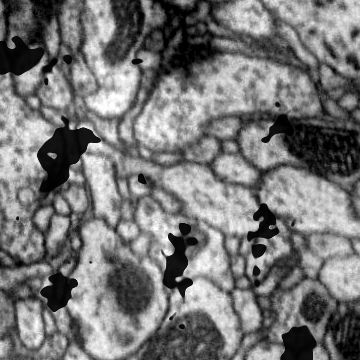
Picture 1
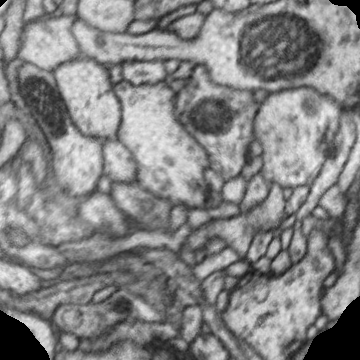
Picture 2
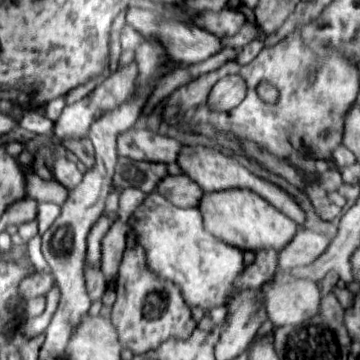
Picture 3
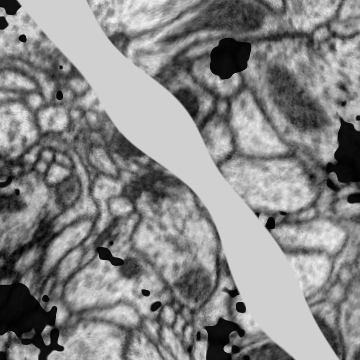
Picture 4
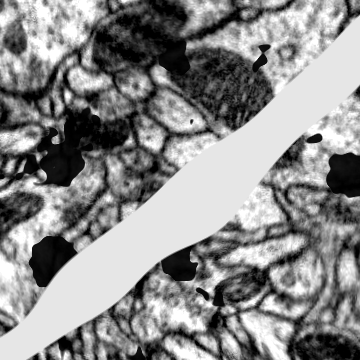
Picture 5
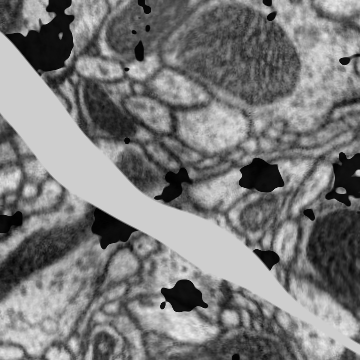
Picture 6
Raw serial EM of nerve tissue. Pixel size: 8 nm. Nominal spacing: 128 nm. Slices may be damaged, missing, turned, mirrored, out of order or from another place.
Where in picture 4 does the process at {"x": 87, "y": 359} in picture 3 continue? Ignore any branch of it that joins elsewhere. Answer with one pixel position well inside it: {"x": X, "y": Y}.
{"x": 62, "y": 317}

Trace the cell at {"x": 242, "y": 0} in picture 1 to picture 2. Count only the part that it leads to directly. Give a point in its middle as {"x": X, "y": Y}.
{"x": 14, "y": 277}

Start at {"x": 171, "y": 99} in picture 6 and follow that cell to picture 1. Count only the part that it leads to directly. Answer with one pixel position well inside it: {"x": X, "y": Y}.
{"x": 344, "y": 158}

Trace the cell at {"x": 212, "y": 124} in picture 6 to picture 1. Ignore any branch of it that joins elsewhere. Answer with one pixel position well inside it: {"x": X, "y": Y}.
{"x": 310, "y": 205}

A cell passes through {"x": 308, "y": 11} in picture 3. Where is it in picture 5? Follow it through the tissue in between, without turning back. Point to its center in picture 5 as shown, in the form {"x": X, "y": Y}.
{"x": 262, "y": 1}

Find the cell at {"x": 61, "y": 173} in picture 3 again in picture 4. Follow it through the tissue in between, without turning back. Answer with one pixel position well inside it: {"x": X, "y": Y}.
{"x": 99, "y": 158}

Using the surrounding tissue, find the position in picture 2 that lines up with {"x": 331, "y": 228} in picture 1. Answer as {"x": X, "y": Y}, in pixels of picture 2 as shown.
{"x": 81, "y": 44}

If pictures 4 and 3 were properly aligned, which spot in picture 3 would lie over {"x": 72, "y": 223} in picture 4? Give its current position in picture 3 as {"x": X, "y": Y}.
{"x": 77, "y": 276}

